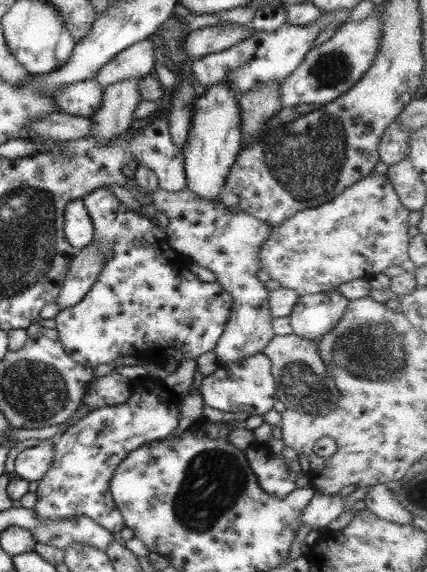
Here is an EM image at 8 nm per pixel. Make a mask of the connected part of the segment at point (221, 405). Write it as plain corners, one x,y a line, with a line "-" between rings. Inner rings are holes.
258,352
236,363
218,366
213,373
201,378
199,393
203,403
218,411
245,411
250,415
261,415
272,409
276,397
274,380
270,373
270,360

